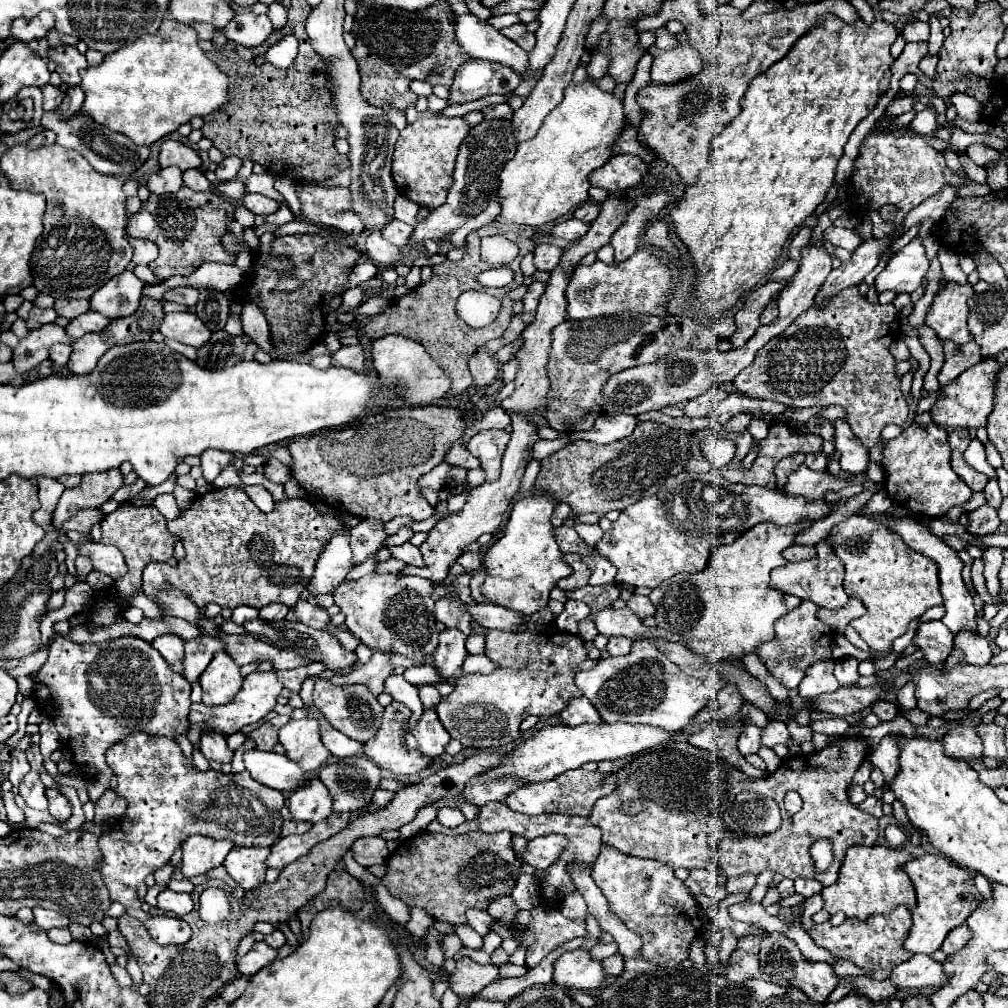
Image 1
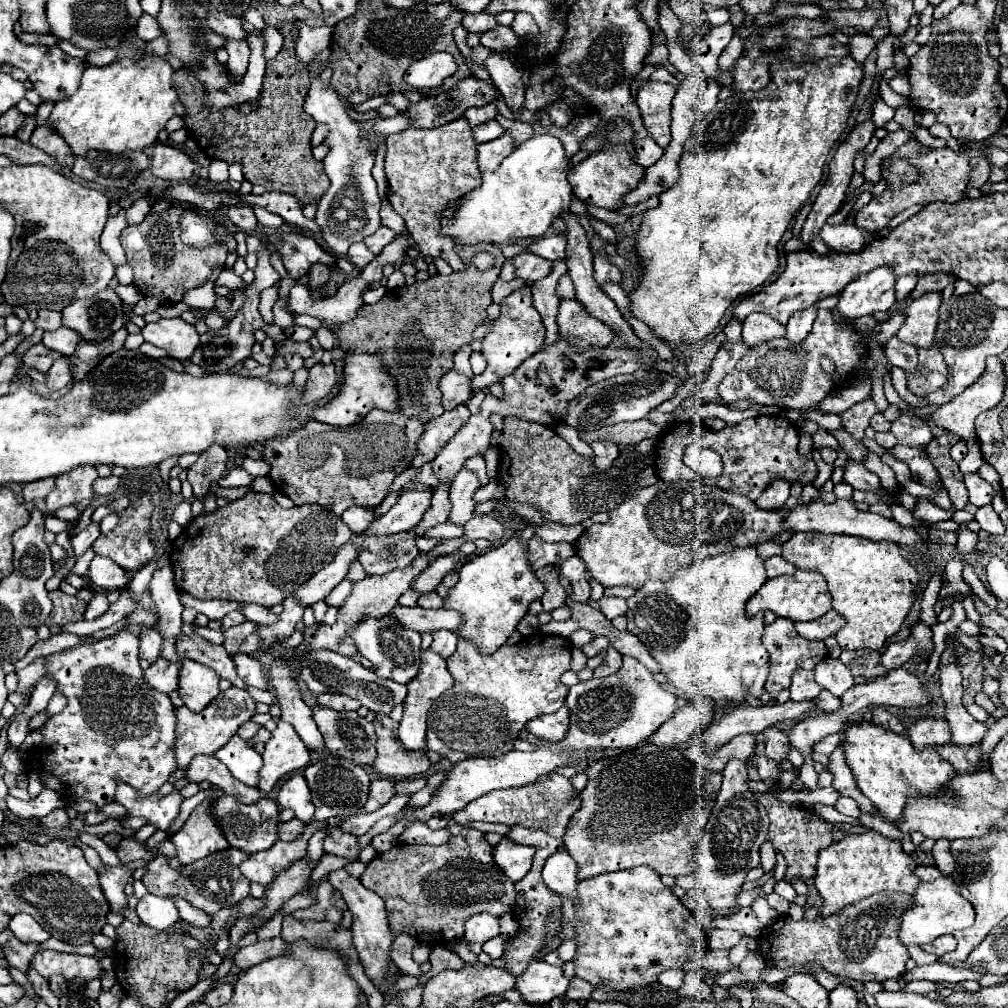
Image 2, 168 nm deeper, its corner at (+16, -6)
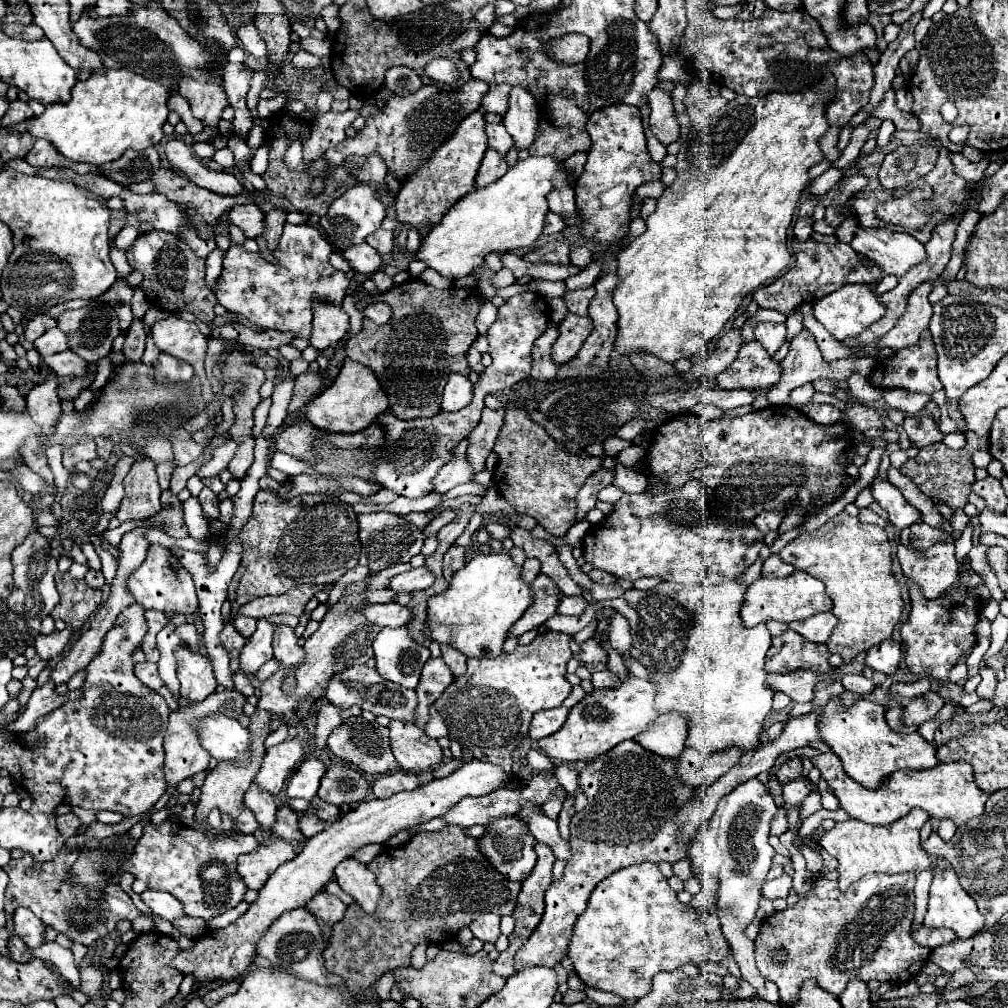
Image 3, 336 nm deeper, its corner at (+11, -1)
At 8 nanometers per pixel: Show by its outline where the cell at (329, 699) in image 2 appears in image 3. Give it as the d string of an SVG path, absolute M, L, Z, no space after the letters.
M327 700L321 704L321 710L317 714L317 728L315 728L315 744L325 750L327 748L327 738L331 734L333 728L341 726L341 722L345 722L347 718L351 716L359 716L361 714L361 708L359 706L353 706L349 710L341 710L341 708L335 708L333 704L329 704Z

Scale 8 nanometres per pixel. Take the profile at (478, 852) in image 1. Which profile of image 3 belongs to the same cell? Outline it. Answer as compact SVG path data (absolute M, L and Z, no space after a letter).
M445 826L437 832L419 832L407 844L385 848L367 866L377 876L377 884L381 886L377 914L365 914L356 902L350 904L345 912L345 918L333 926L329 946L323 952L325 968L345 978L353 998L363 998L367 986L373 986L375 980L379 980L385 972L395 970L397 966L409 966L411 950L417 944L447 942L449 934L455 936L461 928L469 926L473 918L477 918L477 914L493 912L497 916L509 916L515 908L517 894L521 890L521 884L511 882L505 876L497 874L497 870L479 852L477 840L469 838L465 830L459 826Z

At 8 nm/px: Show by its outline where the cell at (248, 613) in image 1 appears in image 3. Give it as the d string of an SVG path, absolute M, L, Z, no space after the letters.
M239 616L233 620L233 626L239 634L245 634L245 638L251 638L253 636L253 630L257 628L257 620L253 618L245 618L245 616Z

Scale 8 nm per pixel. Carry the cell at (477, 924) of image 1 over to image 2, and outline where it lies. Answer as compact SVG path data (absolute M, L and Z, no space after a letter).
M480 913L480 915L472 915L466 925L464 925L464 939L466 941L478 941L484 943L496 935L500 935L500 927L498 927L498 917L496 915L488 915L488 913Z

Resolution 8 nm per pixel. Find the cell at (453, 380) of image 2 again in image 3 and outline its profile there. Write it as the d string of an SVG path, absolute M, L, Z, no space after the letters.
M453 374L445 386L441 410L443 412L457 412L471 402L471 396L473 396L473 384L465 376Z

